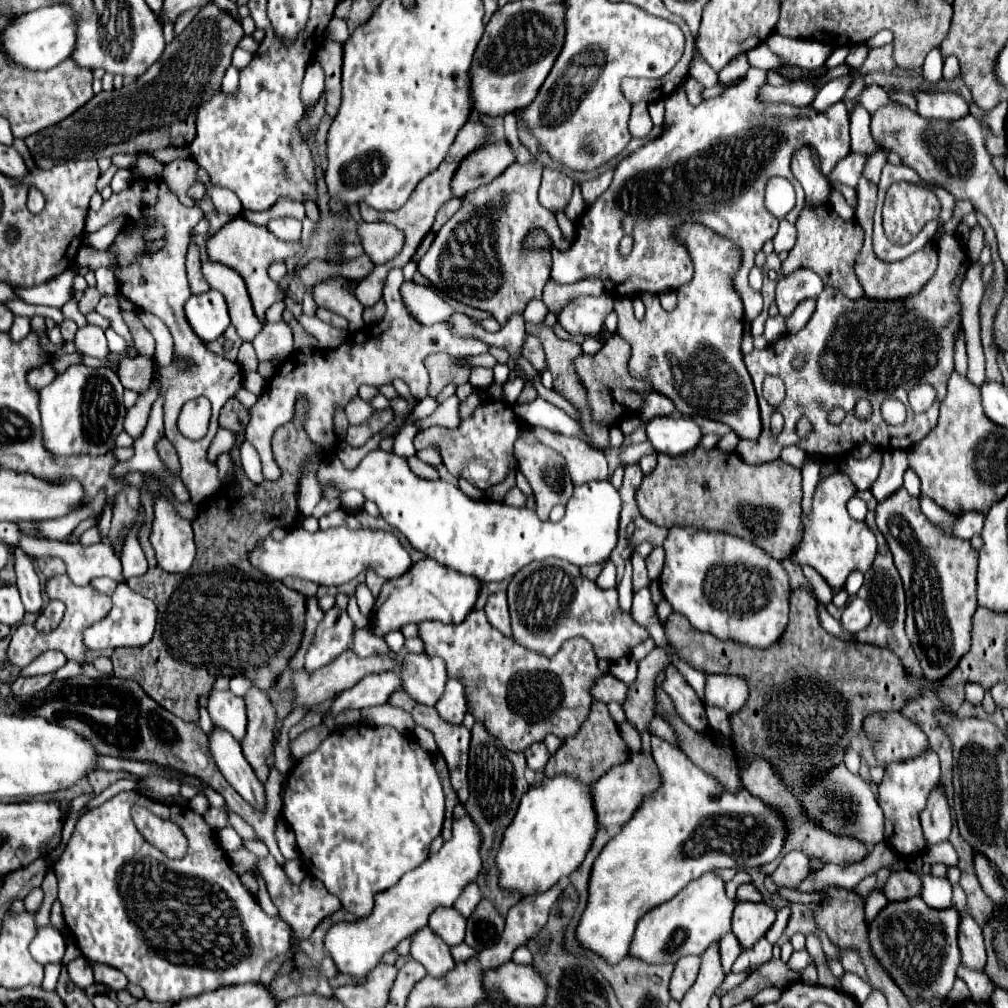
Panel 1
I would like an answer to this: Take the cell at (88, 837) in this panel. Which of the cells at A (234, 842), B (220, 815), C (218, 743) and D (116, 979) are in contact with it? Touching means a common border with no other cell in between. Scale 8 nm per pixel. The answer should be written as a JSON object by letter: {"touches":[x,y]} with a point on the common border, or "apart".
{"A":{"touches":[218,842]},"B":{"touches":[208,824]},"C":"apart","D":{"touches":[115,969]}}

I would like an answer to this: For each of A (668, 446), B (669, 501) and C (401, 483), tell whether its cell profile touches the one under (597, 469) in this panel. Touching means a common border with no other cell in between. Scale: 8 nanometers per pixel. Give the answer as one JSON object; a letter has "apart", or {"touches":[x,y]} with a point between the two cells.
{"A":"apart","B":"apart","C":{"touches":[591,480]}}

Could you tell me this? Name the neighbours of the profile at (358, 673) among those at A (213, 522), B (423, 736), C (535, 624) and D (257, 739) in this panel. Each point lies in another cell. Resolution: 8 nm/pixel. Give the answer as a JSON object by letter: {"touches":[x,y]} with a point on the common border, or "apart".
{"A":{"touches":[278,679]},"B":"apart","C":"apart","D":{"touches":[270,696]}}

